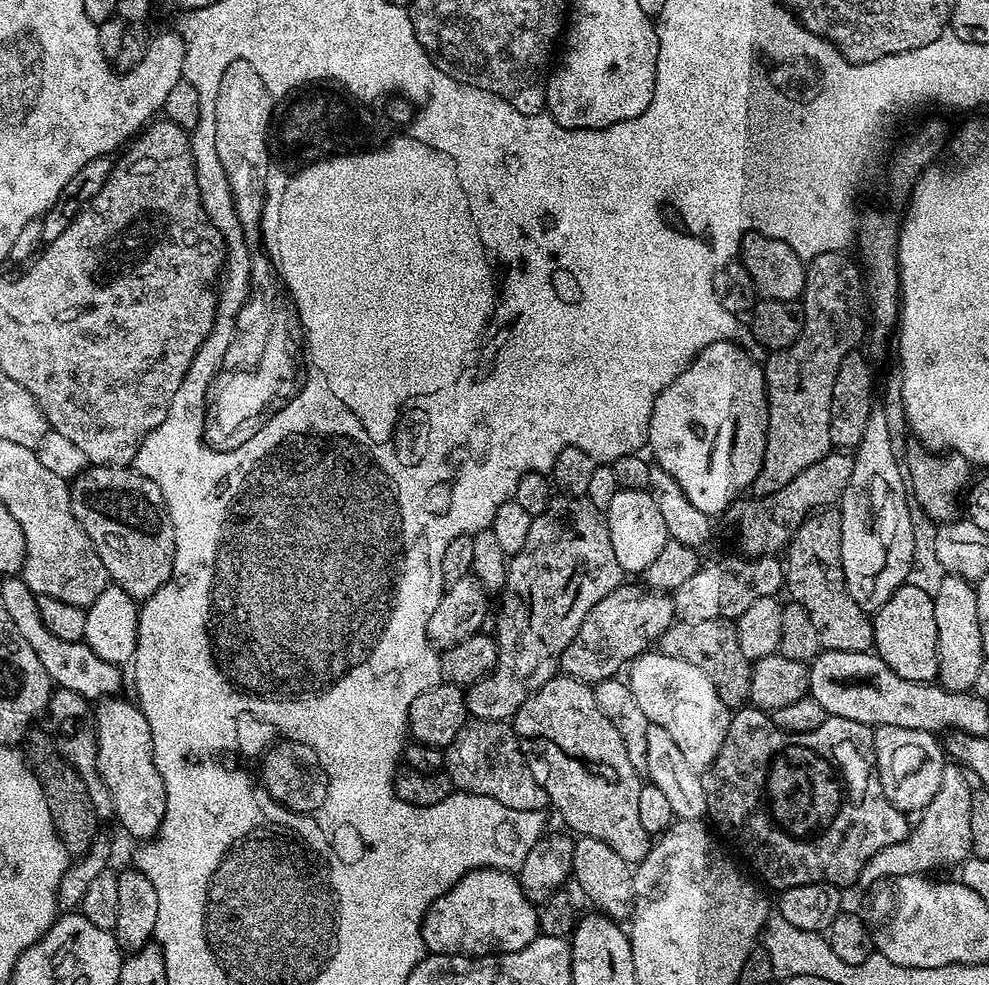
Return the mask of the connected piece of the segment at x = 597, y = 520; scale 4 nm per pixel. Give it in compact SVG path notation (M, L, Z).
M553 495L550 506L546 506L542 514L532 517L530 534L526 534L522 550L507 561L504 586L499 597L500 613L496 616L494 631L498 650L496 668L487 678L467 689L469 717L474 720L511 721L522 702L557 675L560 655L570 642L574 642L574 634L578 634L578 626L582 626L586 614L590 614L590 610L594 610L594 606L598 606L598 602L602 602L602 598L620 587L621 583L622 573L618 558L614 558L607 515L594 506L587 495Z

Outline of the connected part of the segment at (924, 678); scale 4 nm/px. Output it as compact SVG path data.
M910 583L903 584L880 609L872 620L872 643L876 655L898 674L919 684L933 683L940 675L938 622L934 622L933 596Z

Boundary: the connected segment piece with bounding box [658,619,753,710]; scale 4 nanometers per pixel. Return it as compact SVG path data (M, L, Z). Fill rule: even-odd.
M677 619L660 635L658 648L670 658L682 658L682 662L698 666L698 670L702 670L702 674L714 682L718 698L722 698L729 710L743 708L749 703L753 661L748 660L746 654L742 654L742 646L738 646L735 623L727 620L690 622Z

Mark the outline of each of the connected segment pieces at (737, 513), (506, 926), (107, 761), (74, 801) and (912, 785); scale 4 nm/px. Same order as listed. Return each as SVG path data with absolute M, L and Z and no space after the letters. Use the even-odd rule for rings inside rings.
M844 450L827 452L814 466L806 466L790 486L774 490L769 496L741 498L729 506L726 513L736 523L736 540L740 543L739 551L749 558L776 554L787 549L792 536L802 526L802 522L814 512L831 509L839 505L846 486L850 482L853 457Z
M475 868L473 872L466 873L459 882L453 886L446 894L439 896L436 901L428 907L428 913L424 916L424 923L420 929L424 935L424 947L432 954L460 954L464 953L470 956L486 956L495 953L497 949L502 952L513 952L514 950L522 950L522 946L526 946L538 934L538 908L533 904L528 896L522 890L519 879L511 871L503 868Z
M105 698L95 705L94 727L96 730L96 757L100 776L112 795L112 811L115 819L120 819L120 824L132 836L137 836L137 841L147 842L160 831L160 823L166 814L166 790L164 779L156 765L154 746L150 734L150 722L146 722L143 710L139 703L120 698Z
M33 730L26 737L29 752L26 752L30 767L40 780L42 790L46 794L46 806L50 806L50 814L56 821L56 831L60 833L60 841L66 846L69 857L79 858L90 850L90 846L98 836L96 824L98 817L90 802L90 794L86 790L86 782L65 762L55 739L52 740L44 732Z
M879 726L875 729L876 769L882 782L882 790L886 798L899 812L919 814L927 808L929 802L938 794L938 786L942 786L942 774L946 767L946 752L935 735L922 730L910 730L906 726Z

